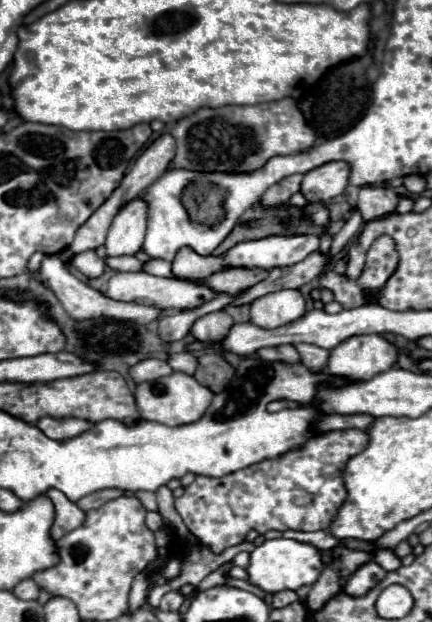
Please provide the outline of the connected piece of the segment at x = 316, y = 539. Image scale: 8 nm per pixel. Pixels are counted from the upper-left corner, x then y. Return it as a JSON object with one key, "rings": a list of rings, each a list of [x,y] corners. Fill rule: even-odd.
{"rings":[[[287,530],[283,534],[285,538],[297,540],[297,542],[307,542],[319,550],[335,550],[339,546],[343,546],[343,542],[339,542],[335,536],[331,536],[325,530],[317,530],[317,532],[295,532],[295,530]]]}

